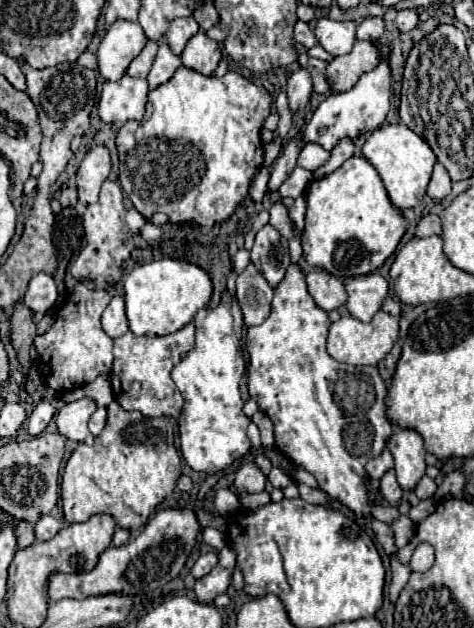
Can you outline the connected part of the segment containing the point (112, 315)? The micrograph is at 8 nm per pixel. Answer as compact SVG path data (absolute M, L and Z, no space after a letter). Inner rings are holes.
M114 296L108 308L104 310L102 328L110 338L118 338L128 332L128 320L126 320L126 308L122 296Z

